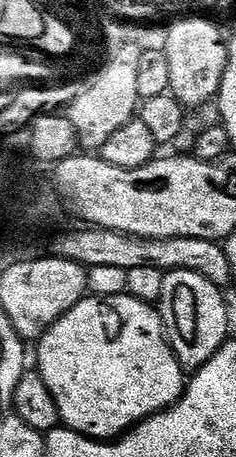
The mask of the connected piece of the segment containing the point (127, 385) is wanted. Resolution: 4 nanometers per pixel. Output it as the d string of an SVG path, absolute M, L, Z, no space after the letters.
M90 295L83 298L70 309L57 323L53 323L47 328L46 333L37 342L39 348L39 365L37 372L45 379L45 384L49 386L49 391L53 391L53 399L57 399L57 411L60 422L66 428L77 431L86 437L92 437L95 441L113 441L128 433L130 429L141 424L145 419L163 412L163 410L176 405L183 398L185 388L185 370L175 352L171 350L171 343L167 340L167 331L163 328L163 318L160 310L154 304L133 299L129 296L121 297L92 297Z

